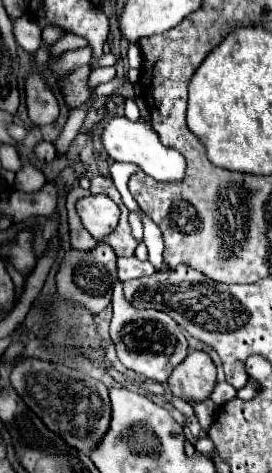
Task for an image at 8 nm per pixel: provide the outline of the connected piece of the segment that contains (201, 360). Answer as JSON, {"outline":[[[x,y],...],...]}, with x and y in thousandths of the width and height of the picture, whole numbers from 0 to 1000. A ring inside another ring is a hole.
{"outline":[[[717,740],[636,782],[614,812],[636,837],[665,837],[680,850],[746,850],[783,833],[798,812],[790,791],[798,782],[768,748]]]}

